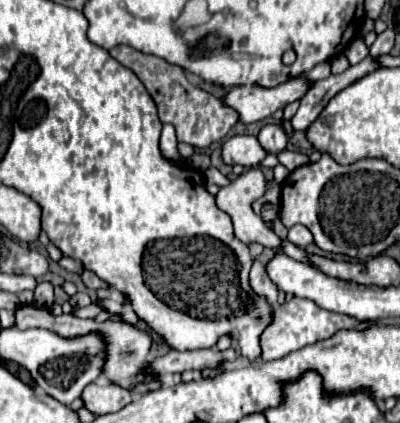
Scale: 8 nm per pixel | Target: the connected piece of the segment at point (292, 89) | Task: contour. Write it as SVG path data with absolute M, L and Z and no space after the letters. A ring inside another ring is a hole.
M299 76L295 80L283 82L275 88L259 88L259 86L237 86L229 88L223 102L235 108L241 116L241 122L257 122L273 116L279 108L285 108L291 102L297 102L309 92L313 82L307 76Z

